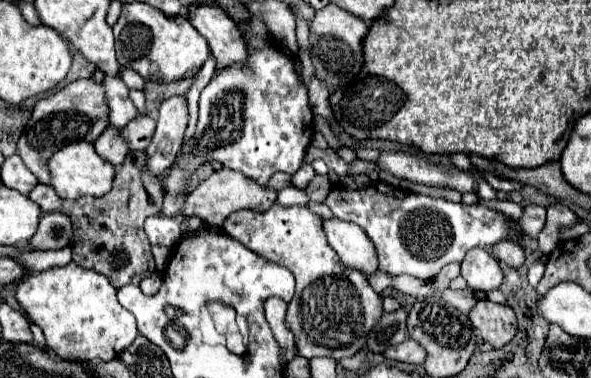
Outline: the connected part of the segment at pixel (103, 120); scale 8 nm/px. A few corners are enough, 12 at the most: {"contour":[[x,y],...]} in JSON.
{"contour":[[68,83],[36,103],[18,155],[50,185],[48,159],[108,127],[104,85]]}

